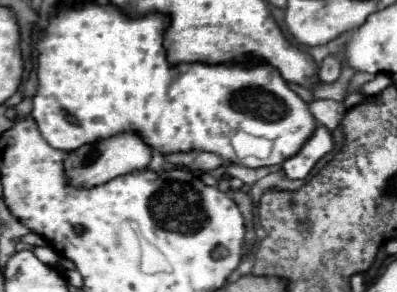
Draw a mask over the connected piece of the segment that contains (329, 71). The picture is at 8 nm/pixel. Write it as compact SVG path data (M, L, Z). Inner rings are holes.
M328 55L320 65L320 81L334 83L340 77L340 59L336 55Z

